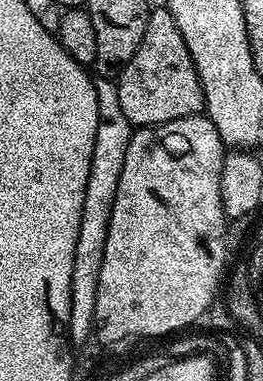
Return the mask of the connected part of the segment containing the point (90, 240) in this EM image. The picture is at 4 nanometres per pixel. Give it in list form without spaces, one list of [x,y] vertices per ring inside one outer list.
[[[99,78],[95,82],[94,88],[98,98],[100,122],[96,129],[96,145],[90,166],[88,189],[84,195],[82,221],[72,271],[72,301],[70,302],[70,325],[68,328],[68,339],[71,344],[85,344],[91,337],[94,325],[93,315],[96,313],[95,282],[100,277],[112,205],[116,197],[117,186],[120,185],[120,173],[124,173],[124,159],[132,134],[128,117],[124,117],[120,109],[117,82],[113,78],[102,80]]]

